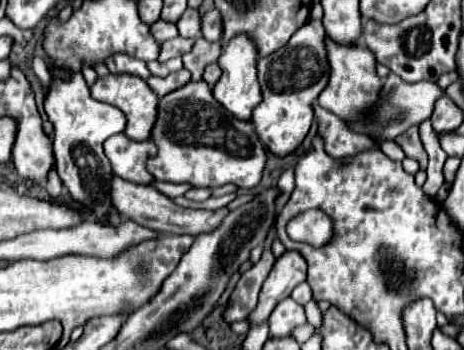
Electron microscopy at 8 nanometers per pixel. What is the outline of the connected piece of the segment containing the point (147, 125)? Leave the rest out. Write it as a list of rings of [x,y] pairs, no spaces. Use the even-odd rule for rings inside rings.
[[[109,73],[107,77],[99,77],[97,83],[91,87],[91,95],[97,101],[109,103],[117,109],[121,109],[127,117],[127,127],[125,127],[125,135],[133,141],[147,141],[151,139],[151,129],[153,129],[153,121],[157,119],[157,101],[159,97],[149,89],[149,85],[141,79],[141,77],[129,77],[129,75],[113,75]]]

